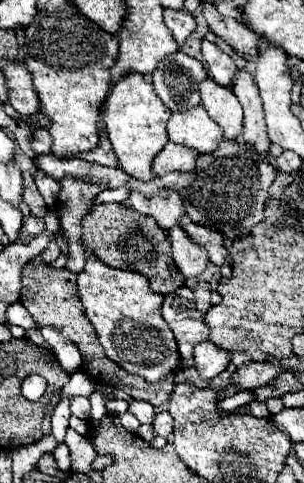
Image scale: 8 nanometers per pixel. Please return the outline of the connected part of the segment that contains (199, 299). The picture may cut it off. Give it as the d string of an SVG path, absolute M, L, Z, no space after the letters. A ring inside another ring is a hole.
M197 283L195 285L195 305L197 305L197 311L201 313L207 313L211 309L211 301L209 301L209 295L211 295L211 287L209 283Z

